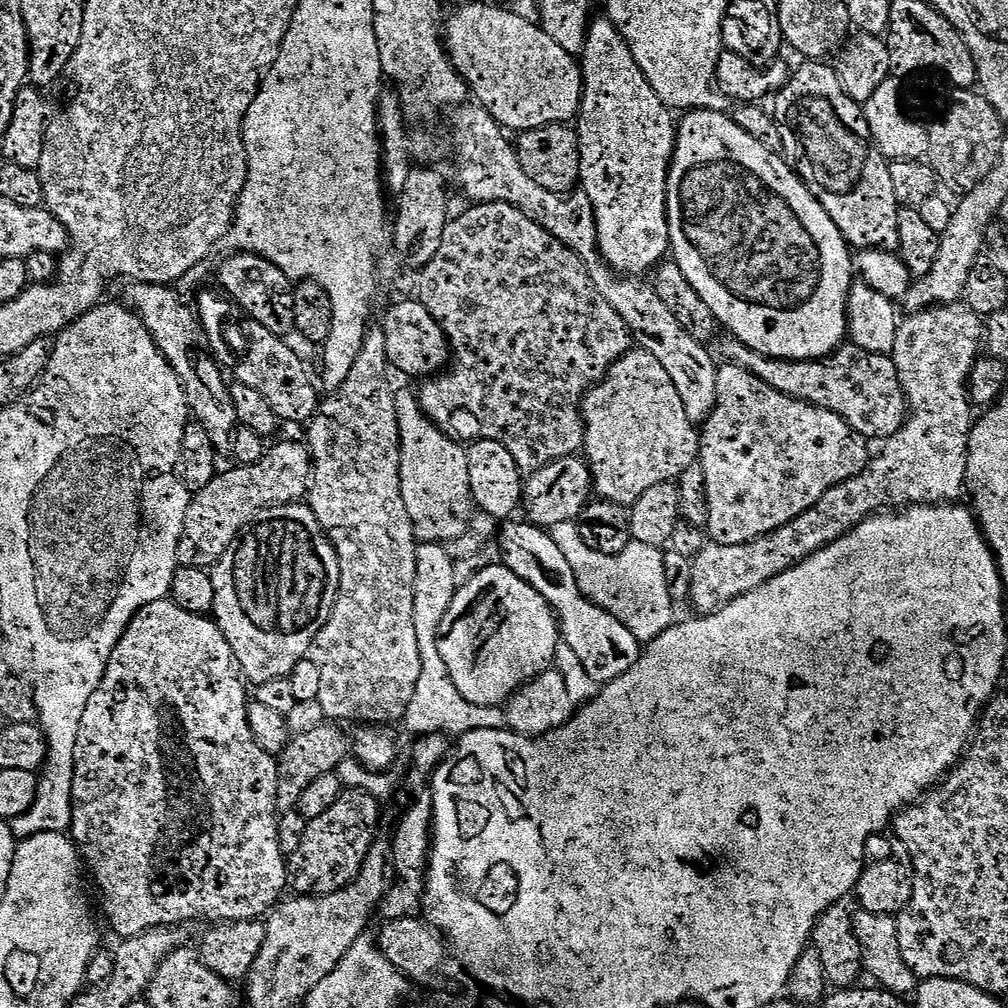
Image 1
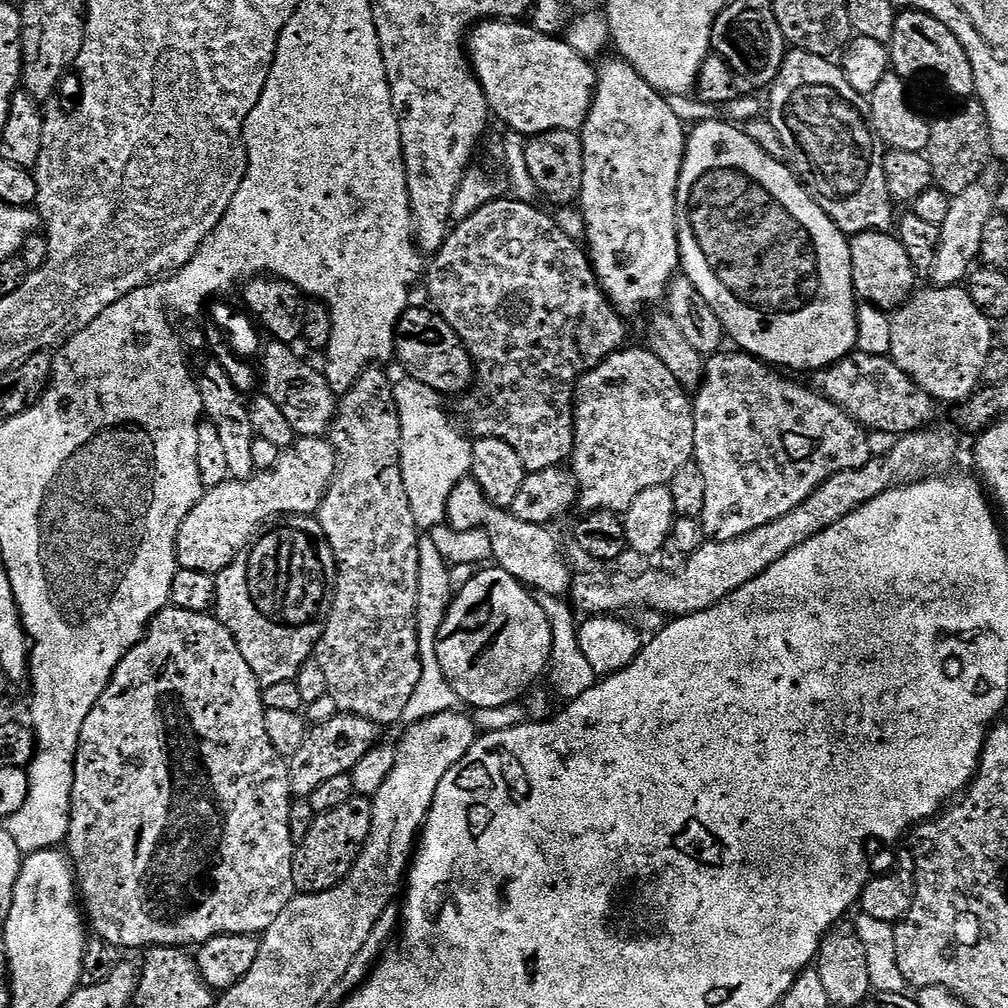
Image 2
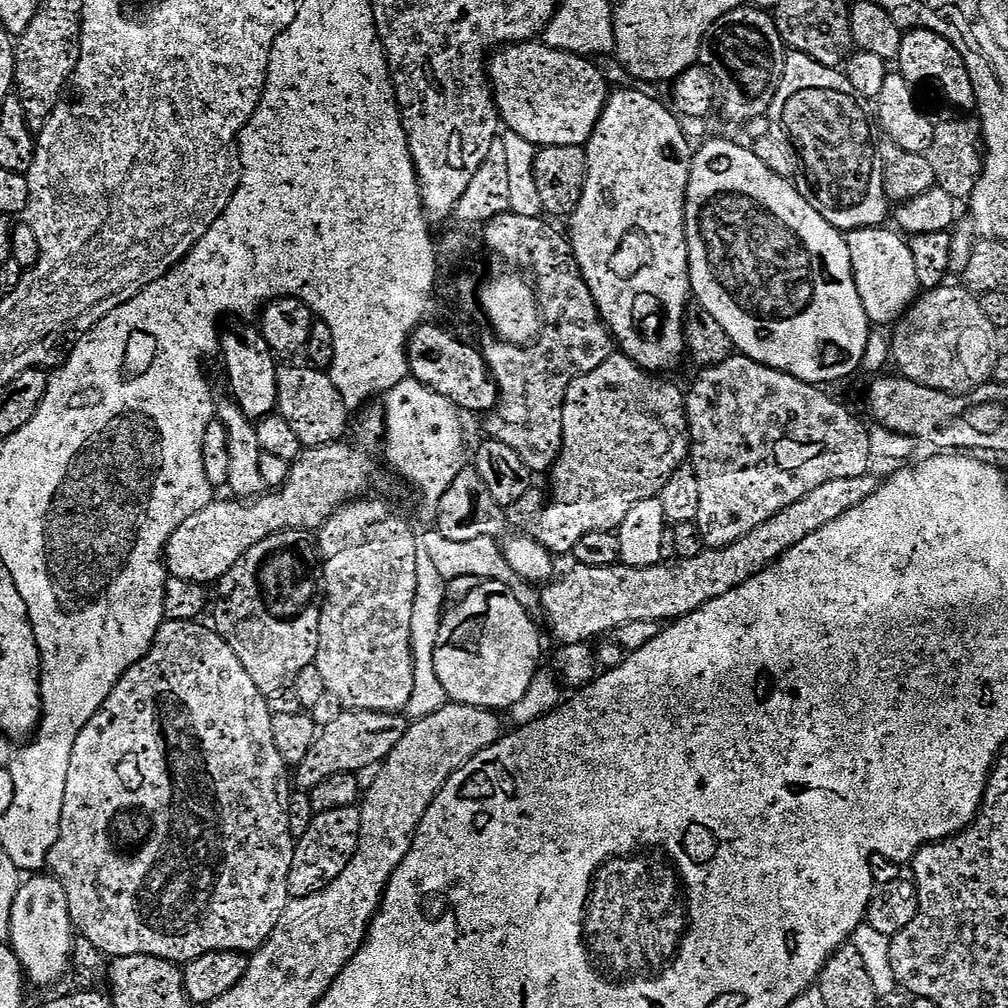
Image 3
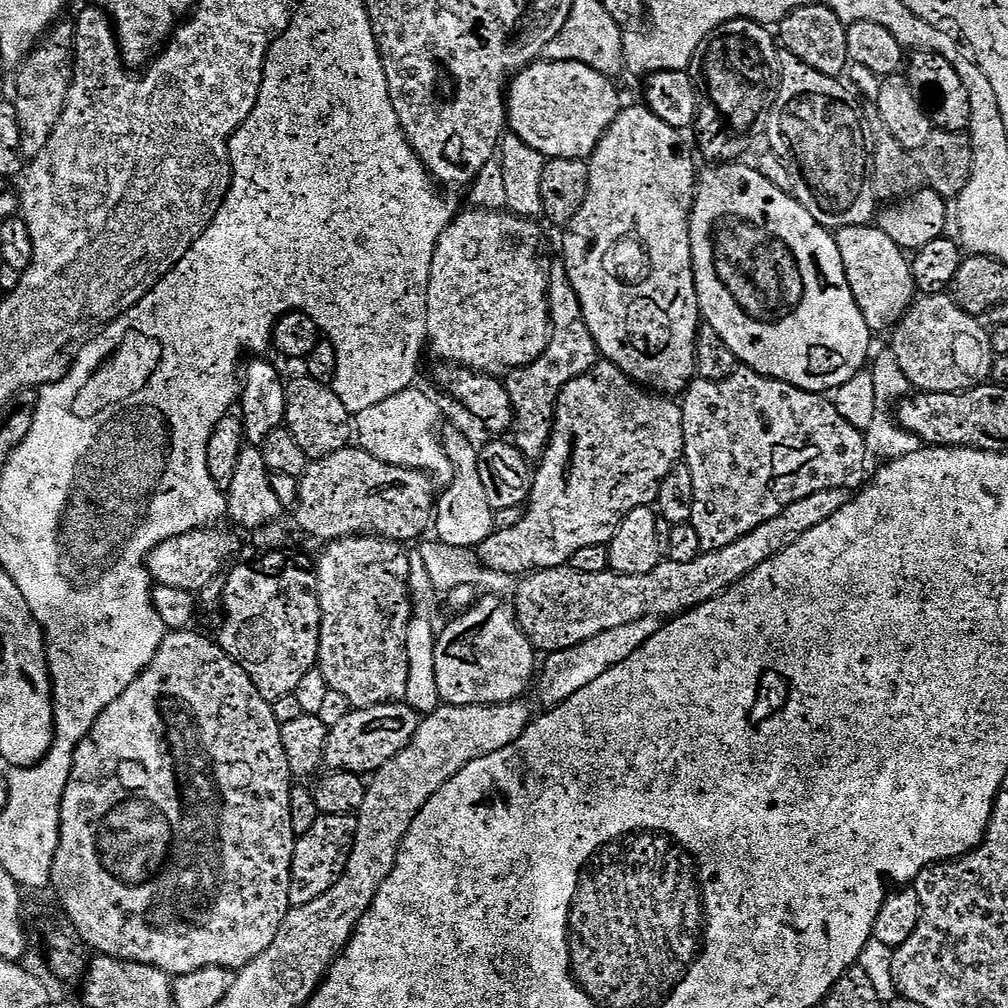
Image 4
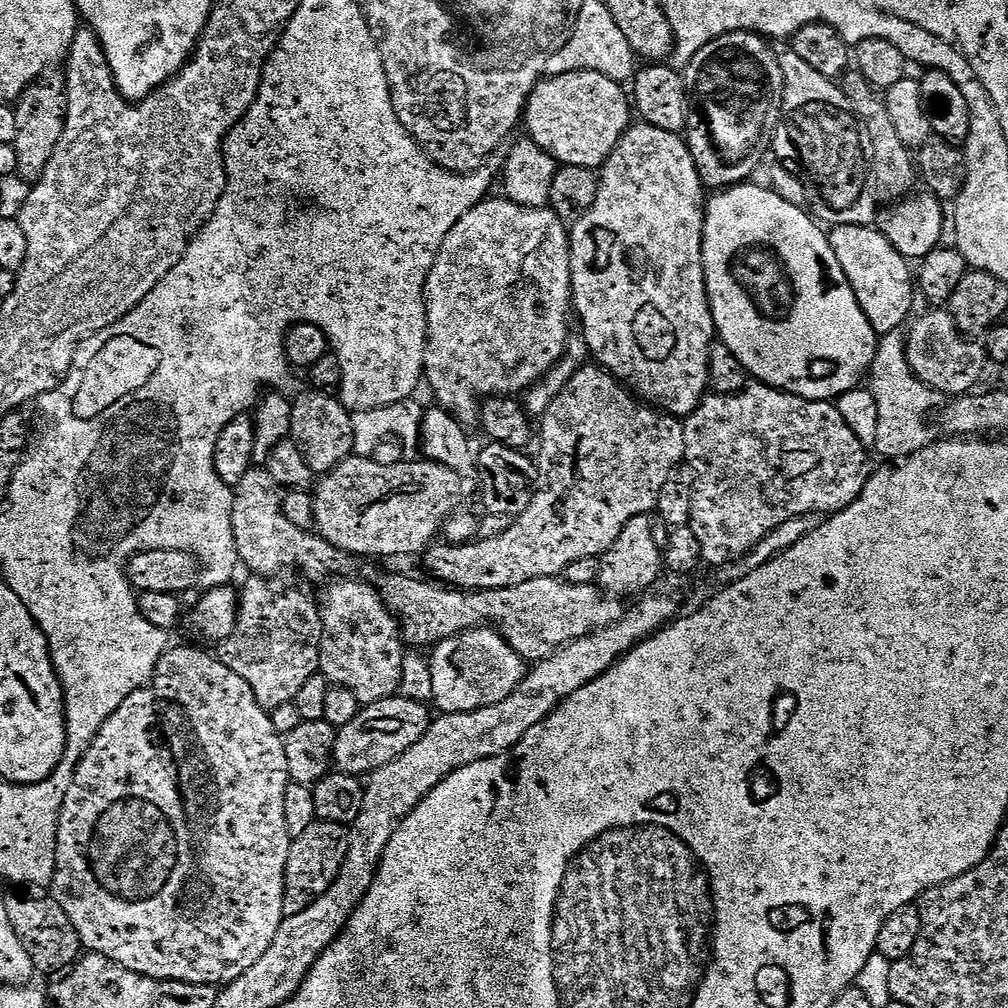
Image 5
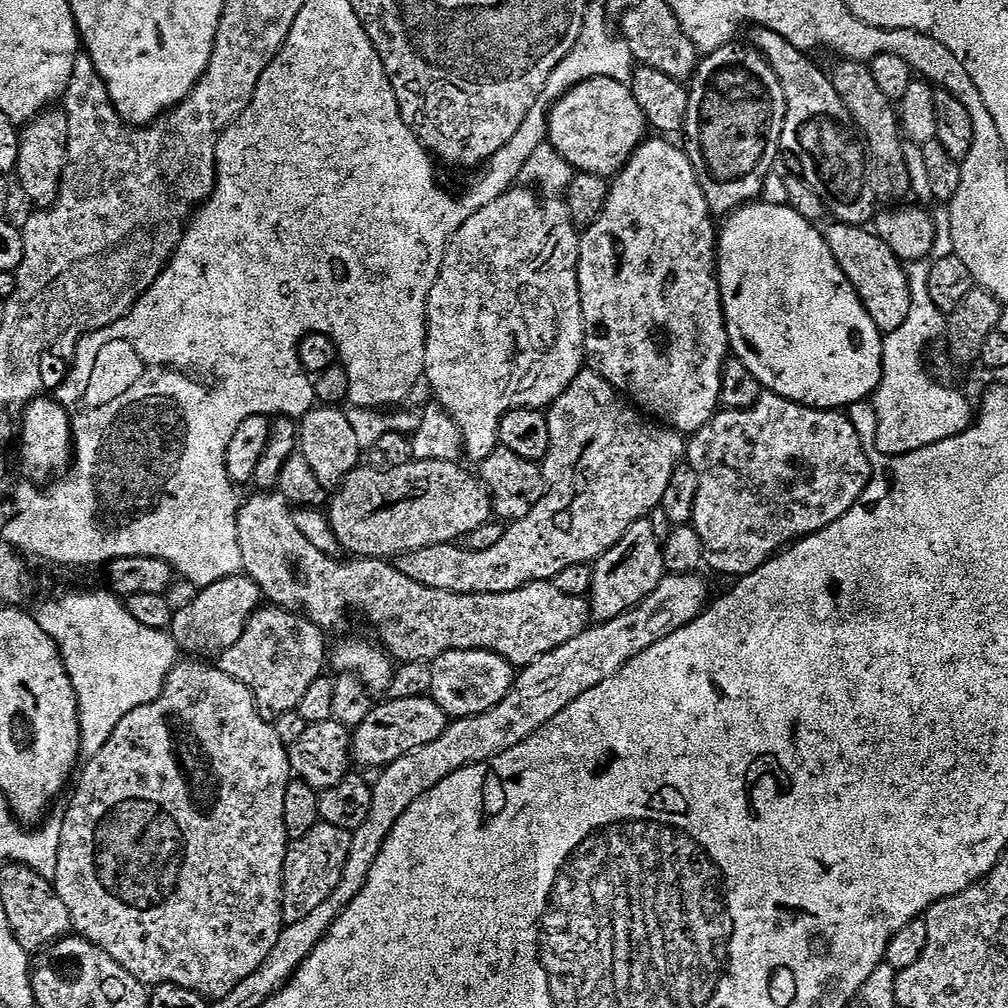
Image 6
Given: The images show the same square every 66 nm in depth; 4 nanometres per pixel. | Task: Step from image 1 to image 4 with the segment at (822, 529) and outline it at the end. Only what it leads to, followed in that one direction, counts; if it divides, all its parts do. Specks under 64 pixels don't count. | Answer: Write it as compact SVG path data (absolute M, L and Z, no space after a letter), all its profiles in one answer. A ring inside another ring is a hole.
M921 295L891 333L890 352L911 385L977 388L991 377L994 363L991 331L980 323L951 295ZM842 488L812 494L719 552L704 552L689 564L665 559L650 574L622 576L611 570L582 573L569 566L539 569L525 575L514 592L516 620L537 653L549 654L578 646L603 631L626 626L643 616L675 618L733 588L742 578L758 570L762 562L774 558L798 542L802 534L838 514L849 499L849 493Z

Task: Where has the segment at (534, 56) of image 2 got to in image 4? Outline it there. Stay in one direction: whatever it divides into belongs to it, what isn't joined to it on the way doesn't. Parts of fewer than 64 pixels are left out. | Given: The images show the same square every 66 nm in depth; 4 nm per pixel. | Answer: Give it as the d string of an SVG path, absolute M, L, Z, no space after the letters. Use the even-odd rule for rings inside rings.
M539 59L535 64L521 68L510 81L506 92L506 124L510 132L525 144L533 147L548 160L574 158L587 161L592 151L600 144L601 138L620 113L622 101L609 77L589 64L573 60Z

